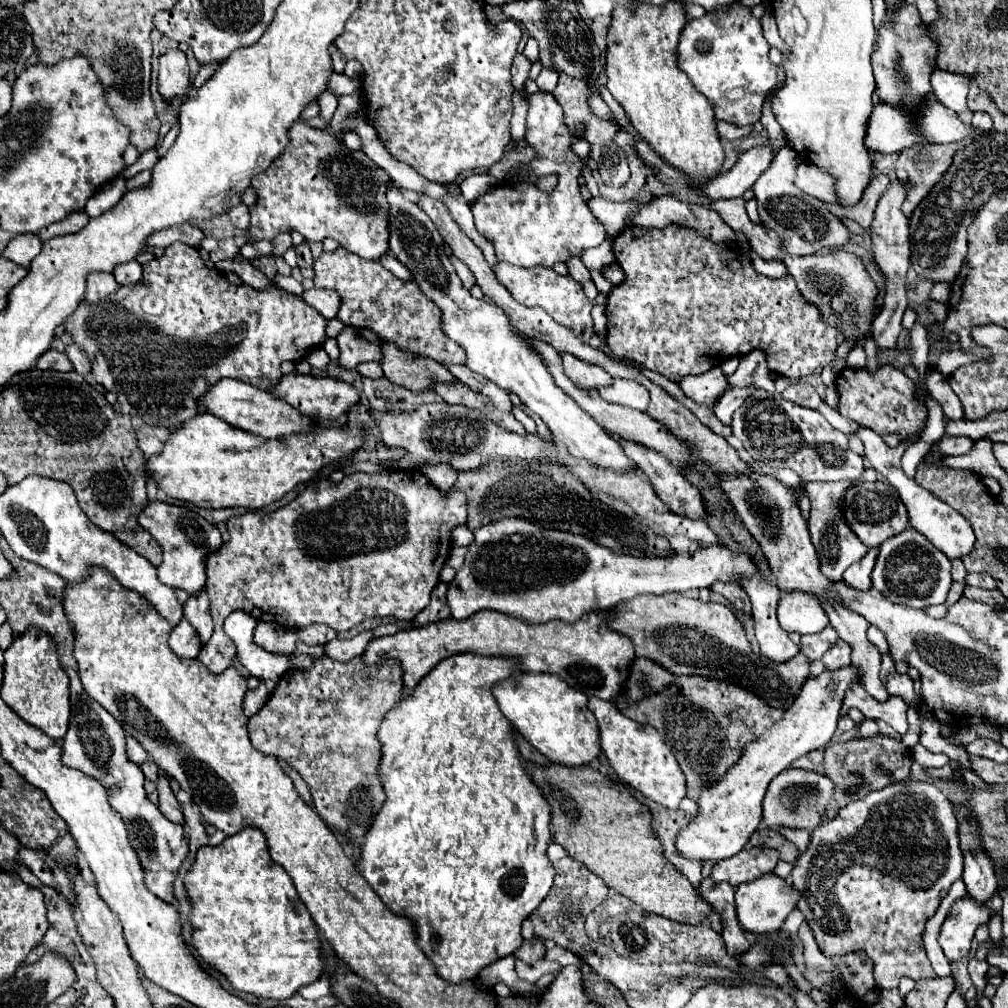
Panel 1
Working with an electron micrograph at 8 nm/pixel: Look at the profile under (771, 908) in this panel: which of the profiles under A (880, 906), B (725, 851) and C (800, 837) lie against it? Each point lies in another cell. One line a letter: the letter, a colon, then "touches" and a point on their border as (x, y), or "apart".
A: touches (797, 892)
B: apart
C: apart

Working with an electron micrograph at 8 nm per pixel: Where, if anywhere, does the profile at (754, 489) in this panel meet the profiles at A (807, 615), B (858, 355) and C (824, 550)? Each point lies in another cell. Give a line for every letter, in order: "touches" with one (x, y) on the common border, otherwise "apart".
A: touches (803, 591)
B: apart
C: touches (810, 537)

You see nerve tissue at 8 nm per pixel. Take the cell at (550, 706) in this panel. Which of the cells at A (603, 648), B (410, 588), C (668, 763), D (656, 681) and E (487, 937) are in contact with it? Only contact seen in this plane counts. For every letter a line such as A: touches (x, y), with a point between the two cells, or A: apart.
A: touches (560, 677)
B: apart
C: touches (596, 721)
D: apart
E: touches (497, 703)

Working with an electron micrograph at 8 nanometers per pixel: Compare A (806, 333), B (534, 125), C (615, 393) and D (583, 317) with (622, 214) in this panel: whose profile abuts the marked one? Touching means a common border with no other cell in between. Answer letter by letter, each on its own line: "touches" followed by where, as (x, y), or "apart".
A: touches (622, 230)
B: touches (597, 218)
C: apart
D: apart

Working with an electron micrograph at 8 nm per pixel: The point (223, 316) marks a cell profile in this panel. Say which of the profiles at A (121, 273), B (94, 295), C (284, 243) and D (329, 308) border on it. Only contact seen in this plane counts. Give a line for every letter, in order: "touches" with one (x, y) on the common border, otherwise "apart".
A: touches (136, 282)
B: touches (104, 298)
C: apart
D: touches (314, 307)

